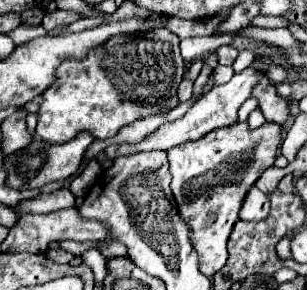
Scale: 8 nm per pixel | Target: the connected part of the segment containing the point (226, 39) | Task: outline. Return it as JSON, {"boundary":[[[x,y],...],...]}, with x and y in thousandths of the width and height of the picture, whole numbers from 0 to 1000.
{"boundary":[[[749,117],[661,124],[661,131],[603,131],[603,138],[590,138],[590,193],[609,214],[629,214],[629,207],[655,200],[655,186],[700,179],[700,166],[749,152],[759,131]]]}

